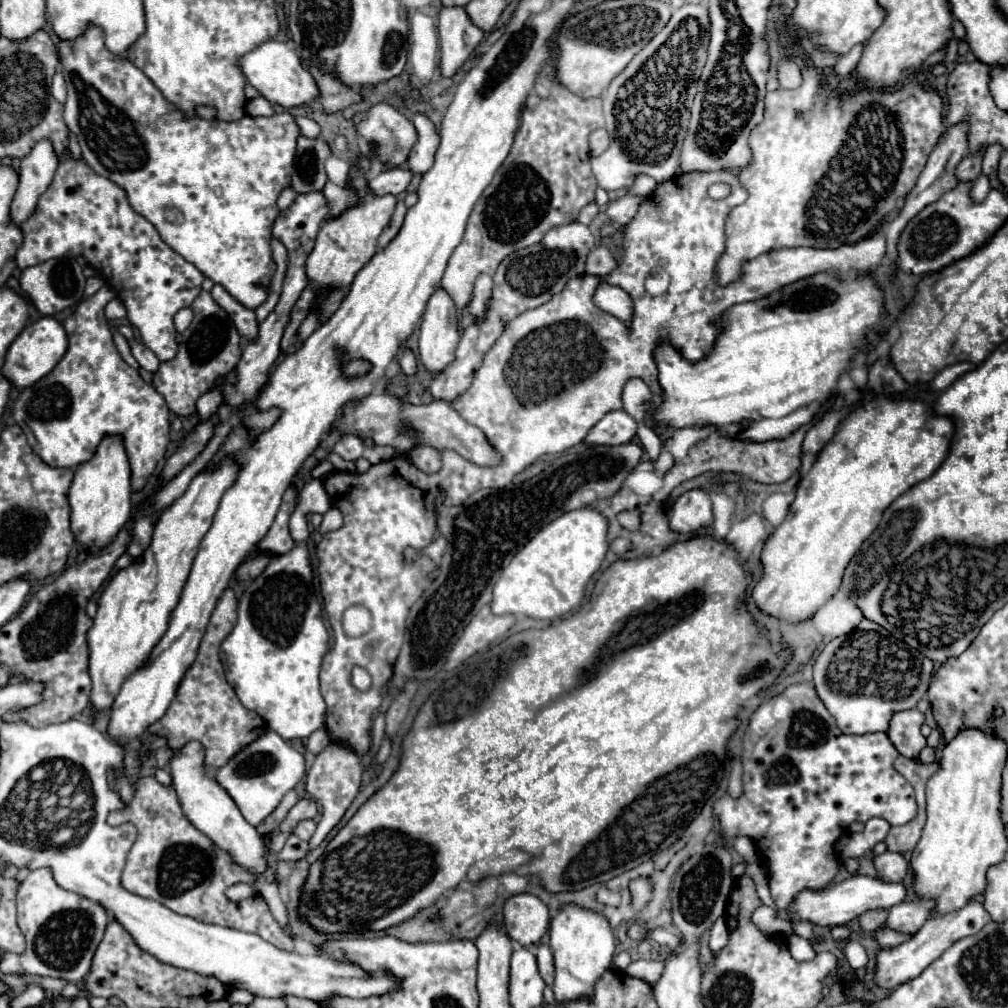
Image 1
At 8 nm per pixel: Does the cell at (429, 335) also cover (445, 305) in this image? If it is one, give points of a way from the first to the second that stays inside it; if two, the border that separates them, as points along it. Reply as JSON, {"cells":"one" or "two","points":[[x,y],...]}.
{"cells":"one","points":[[435,329]]}

